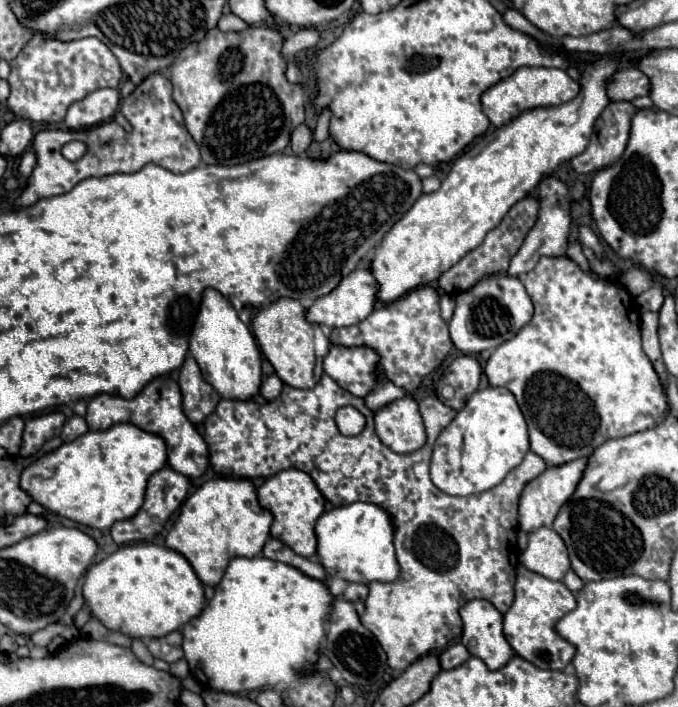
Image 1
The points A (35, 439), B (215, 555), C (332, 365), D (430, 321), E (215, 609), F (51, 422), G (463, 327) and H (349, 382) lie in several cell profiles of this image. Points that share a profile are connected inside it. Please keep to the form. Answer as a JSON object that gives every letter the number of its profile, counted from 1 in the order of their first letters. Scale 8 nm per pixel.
{"A":1,"B":2,"C":3,"D":4,"E":5,"F":1,"G":6,"H":3}

